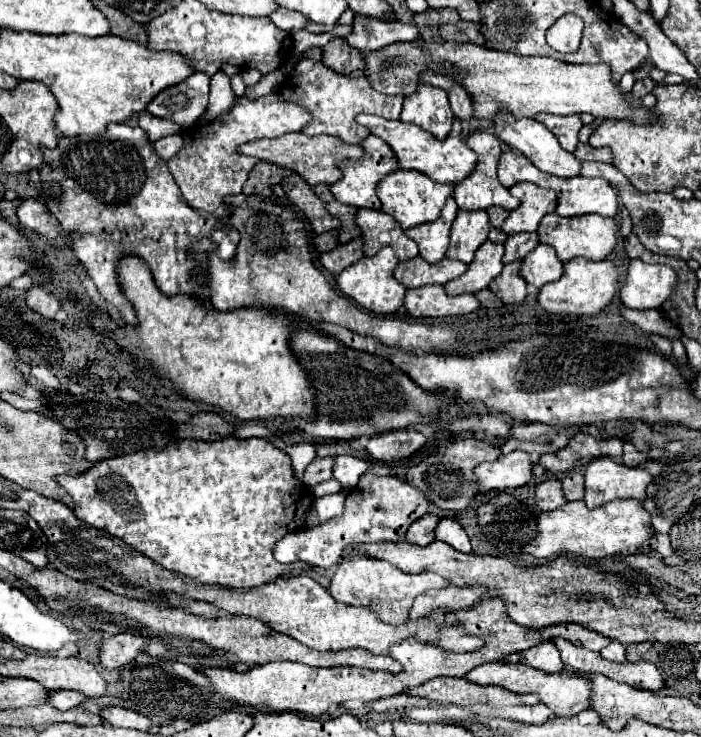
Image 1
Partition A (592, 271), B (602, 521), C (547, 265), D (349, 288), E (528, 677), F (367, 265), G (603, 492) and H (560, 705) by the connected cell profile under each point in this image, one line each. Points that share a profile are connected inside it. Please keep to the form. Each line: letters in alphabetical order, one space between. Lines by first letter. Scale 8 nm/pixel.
A
B
C
D F
E H
G

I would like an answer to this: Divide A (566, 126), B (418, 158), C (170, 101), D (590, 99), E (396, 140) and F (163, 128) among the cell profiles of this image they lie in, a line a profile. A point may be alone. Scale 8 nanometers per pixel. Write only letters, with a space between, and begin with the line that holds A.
A
B E
C
D
F

